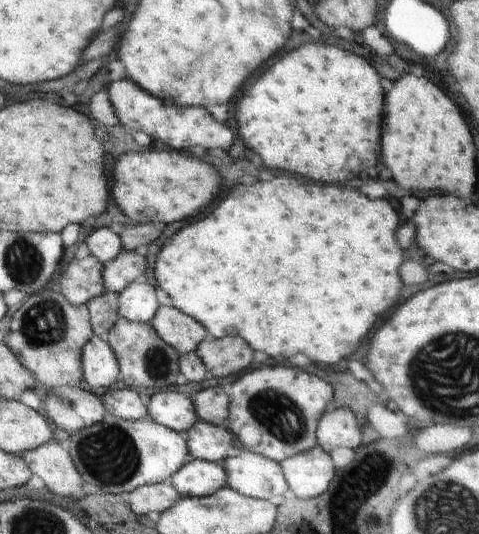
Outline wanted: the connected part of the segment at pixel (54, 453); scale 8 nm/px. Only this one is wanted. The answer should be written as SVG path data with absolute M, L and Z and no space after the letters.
M56 439L23 453L30 470L45 482L45 487L67 499L83 499L89 490L73 456Z

